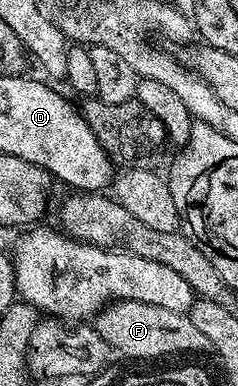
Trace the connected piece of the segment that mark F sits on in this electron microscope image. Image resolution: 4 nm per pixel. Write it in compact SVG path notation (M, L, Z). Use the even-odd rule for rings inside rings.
M118 300L97 313L95 327L114 353L122 352L133 360L153 360L156 356L173 356L176 352L210 351L207 338L186 313L163 310L163 306L151 306L147 302Z

